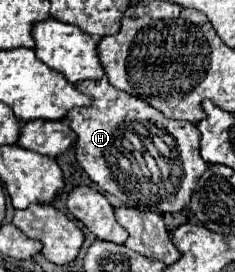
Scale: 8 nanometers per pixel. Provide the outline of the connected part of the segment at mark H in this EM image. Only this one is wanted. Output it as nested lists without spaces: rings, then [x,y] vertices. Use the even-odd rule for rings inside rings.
[[[106,78],[102,80],[82,80],[76,84],[76,88],[82,94],[88,94],[92,98],[92,104],[86,108],[74,108],[66,116],[68,126],[76,132],[76,160],[84,168],[84,172],[90,176],[92,182],[96,182],[104,192],[114,194],[120,198],[126,206],[132,208],[152,208],[162,212],[178,212],[182,210],[188,200],[190,192],[194,190],[194,180],[206,170],[206,162],[200,156],[198,146],[198,128],[192,122],[182,120],[170,120],[144,100],[130,96],[126,92],[116,90]],[[142,140],[154,140],[154,148],[162,154],[162,164],[166,172],[146,172],[136,164],[136,160],[128,158],[128,152],[138,152],[140,156],[150,148],[150,144],[142,144]],[[178,160],[178,172],[170,170]],[[174,178],[172,186],[162,186],[164,182],[170,182]]]

